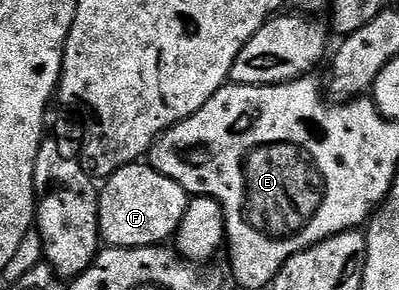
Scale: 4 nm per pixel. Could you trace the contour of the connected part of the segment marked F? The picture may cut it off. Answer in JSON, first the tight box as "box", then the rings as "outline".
{"box":[99,164,189,250],"outline":[[[132,164],[113,172],[99,190],[99,236],[108,247],[132,250],[138,246],[158,246],[166,243],[178,230],[187,212],[189,196],[181,184],[169,180],[149,164]]]}

